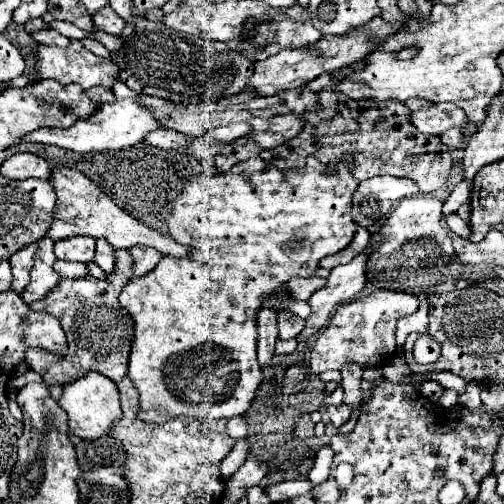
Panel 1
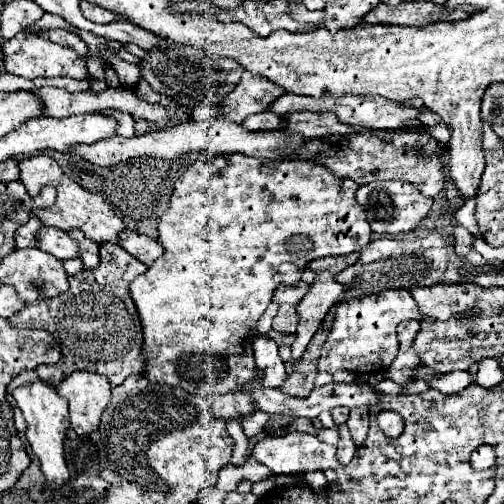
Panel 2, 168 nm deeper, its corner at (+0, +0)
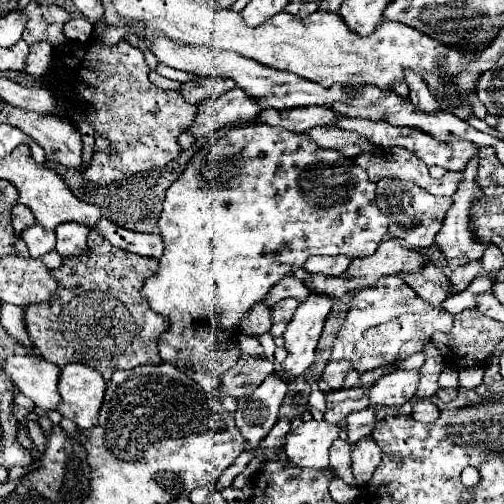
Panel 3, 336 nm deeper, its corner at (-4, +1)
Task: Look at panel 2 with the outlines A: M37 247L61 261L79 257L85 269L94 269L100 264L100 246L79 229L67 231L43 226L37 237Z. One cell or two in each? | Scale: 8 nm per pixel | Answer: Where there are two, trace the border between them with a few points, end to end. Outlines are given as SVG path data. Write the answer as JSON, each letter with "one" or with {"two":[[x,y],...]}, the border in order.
{"A":{"two":[[69,231],[79,246],[79,256]]}}

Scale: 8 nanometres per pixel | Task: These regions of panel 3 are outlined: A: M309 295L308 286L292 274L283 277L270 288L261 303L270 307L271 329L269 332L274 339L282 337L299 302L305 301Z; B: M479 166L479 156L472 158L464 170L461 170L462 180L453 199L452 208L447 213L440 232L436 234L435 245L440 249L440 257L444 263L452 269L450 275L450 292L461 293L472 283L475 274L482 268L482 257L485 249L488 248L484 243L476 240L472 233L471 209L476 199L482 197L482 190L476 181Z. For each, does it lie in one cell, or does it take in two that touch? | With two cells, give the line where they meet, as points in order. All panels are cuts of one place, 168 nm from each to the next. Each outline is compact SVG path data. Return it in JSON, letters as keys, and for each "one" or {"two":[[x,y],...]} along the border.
{"A":{"two":[[298,302],[293,297],[288,297],[276,302],[270,308]]},"B":{"two":[[480,260],[468,262],[452,270]]}}

